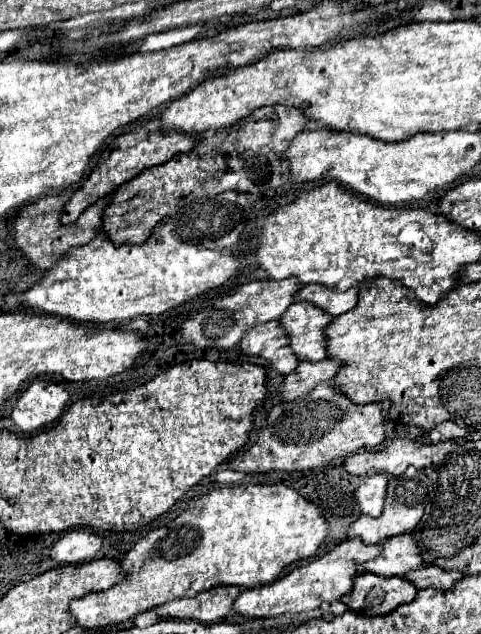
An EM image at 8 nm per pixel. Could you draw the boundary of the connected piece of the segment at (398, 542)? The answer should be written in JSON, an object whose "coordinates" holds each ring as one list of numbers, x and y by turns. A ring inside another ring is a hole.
{"coordinates":[[411,534,385,538,381,546,383,554,379,554,379,558,373,558,371,562,363,562,363,572,379,576,401,576,407,570,425,566,423,560,419,558,419,550,411,540]]}

